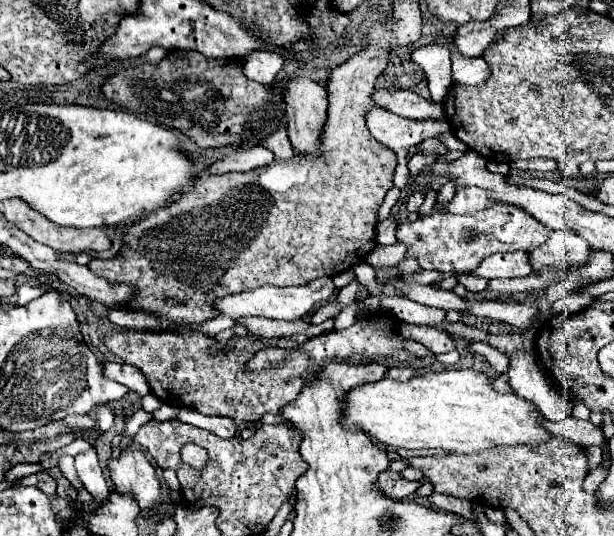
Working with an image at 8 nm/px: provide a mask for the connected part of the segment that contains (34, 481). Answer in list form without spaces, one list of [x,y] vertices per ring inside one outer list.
[[[38,472],[38,474],[26,476],[26,478],[22,478],[22,482],[18,486],[36,486],[42,492],[46,492],[48,496],[56,494],[56,480],[48,472]]]

